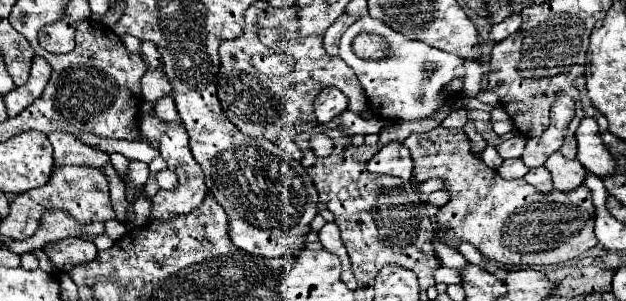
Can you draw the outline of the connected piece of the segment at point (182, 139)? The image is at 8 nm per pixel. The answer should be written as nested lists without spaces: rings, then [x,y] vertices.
[[[154,111],[146,113],[140,119],[140,131],[148,137],[148,141],[158,139],[160,141],[160,155],[166,159],[168,169],[172,169],[178,175],[178,185],[170,191],[158,191],[152,199],[152,209],[150,209],[150,221],[168,221],[170,217],[186,215],[194,211],[206,197],[206,185],[204,185],[204,173],[200,171],[198,163],[192,159],[190,147],[188,147],[188,135],[182,123],[166,123],[160,117],[156,117]]]

